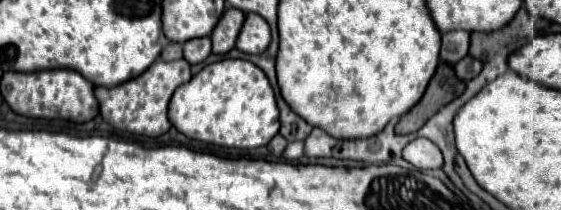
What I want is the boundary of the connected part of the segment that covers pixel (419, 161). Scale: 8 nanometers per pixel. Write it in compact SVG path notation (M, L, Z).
M413 139L403 149L403 159L421 171L439 169L443 165L443 155L439 147L429 139Z

